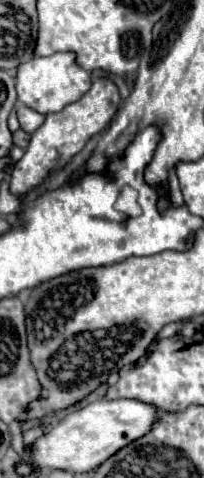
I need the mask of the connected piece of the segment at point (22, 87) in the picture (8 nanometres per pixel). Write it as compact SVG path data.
M53 53L49 57L35 57L23 63L17 69L17 99L19 103L35 109L37 113L49 115L61 111L65 105L77 101L91 87L89 71L81 69L75 61L75 55L69 53Z

